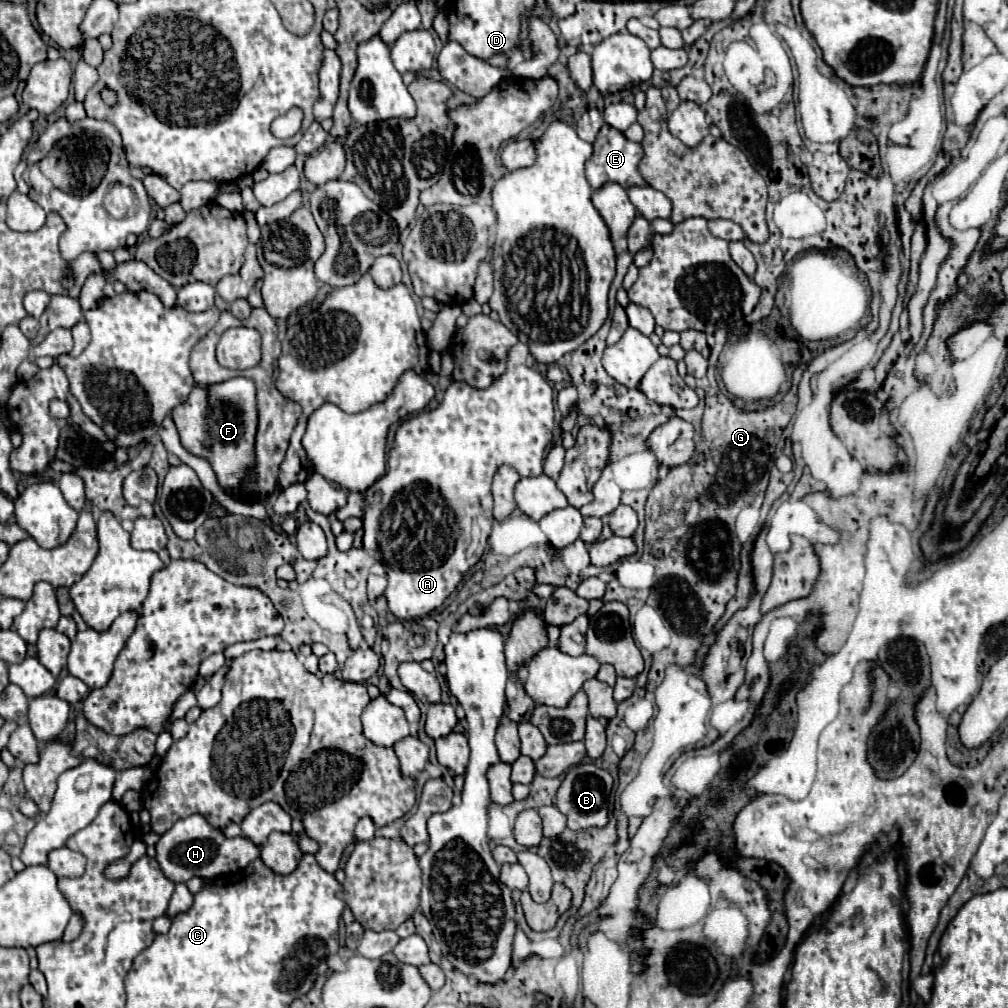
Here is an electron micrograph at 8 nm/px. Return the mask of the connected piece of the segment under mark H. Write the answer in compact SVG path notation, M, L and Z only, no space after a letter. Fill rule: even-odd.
M190 815L186 819L176 821L172 829L168 829L156 845L156 861L160 863L164 875L174 883L186 883L192 877L210 879L218 875L236 873L258 857L260 851L250 839L246 837L228 839L222 833L222 829L212 827L202 815Z

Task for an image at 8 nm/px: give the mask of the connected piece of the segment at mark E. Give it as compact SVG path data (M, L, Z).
M604 125L594 141L594 155L586 161L586 179L594 189L598 189L600 185L604 185L608 181L620 183L624 189L634 187L634 185L648 185L644 181L644 177L638 173L638 163L642 157L644 157L644 151L642 151L640 143L628 141L622 131L610 127L610 125Z

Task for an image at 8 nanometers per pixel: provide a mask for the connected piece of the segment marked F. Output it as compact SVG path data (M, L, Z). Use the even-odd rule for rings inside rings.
M234 377L224 383L212 385L210 389L194 387L190 397L172 409L172 419L178 427L182 445L202 459L206 459L224 489L232 489L236 497L240 483L248 477L248 469L254 465L254 437L258 425L256 411L256 387L246 377ZM210 403L212 415L206 415Z

